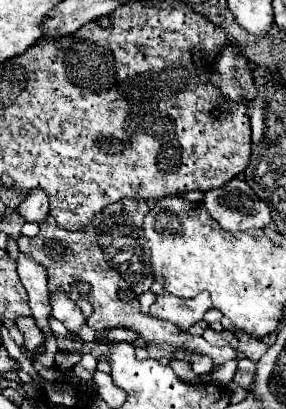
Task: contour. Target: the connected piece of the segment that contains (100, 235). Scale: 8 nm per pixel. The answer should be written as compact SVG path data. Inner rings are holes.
M123 199L111 203L101 213L97 213L95 221L85 229L85 233L69 233L59 227L53 217L49 215L45 223L41 223L41 231L37 237L19 237L19 251L27 257L33 257L39 265L47 269L47 283L49 291L65 291L65 295L73 301L87 299L93 305L93 325L91 329L99 331L105 327L127 327L133 329L137 335L149 341L161 343L175 343L185 349L171 353L169 361L181 359L191 363L189 353L205 353L205 357L213 359L213 371L219 369L229 359L237 357L237 351L231 347L213 347L203 337L191 335L187 331L179 331L175 325L157 321L151 315L145 315L139 307L139 297L149 285L155 281L151 263L149 263L149 247L143 237L143 217L149 213L145 201Z

